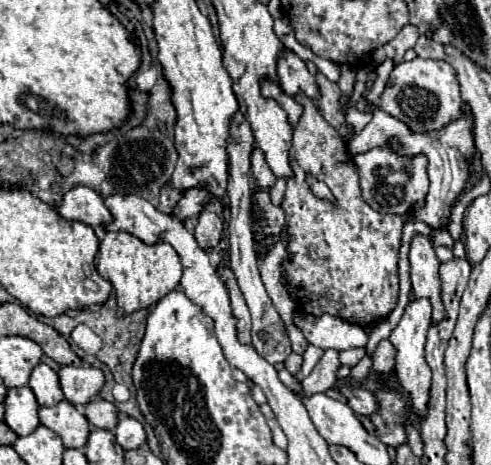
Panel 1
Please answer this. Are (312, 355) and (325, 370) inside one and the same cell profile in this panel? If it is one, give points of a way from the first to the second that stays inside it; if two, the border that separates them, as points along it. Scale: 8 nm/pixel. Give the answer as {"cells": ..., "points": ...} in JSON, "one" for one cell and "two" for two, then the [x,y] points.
{"cells":"two","points":[[301,383],[305,378],[307,378],[307,376],[309,376],[309,374],[313,371],[313,368],[321,361],[324,351]]}

